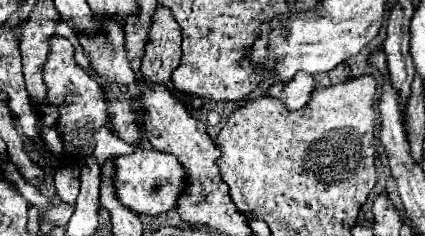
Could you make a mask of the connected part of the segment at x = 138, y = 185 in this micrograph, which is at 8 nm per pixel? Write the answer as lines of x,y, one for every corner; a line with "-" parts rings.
140,149
132,155
122,155
116,159
116,195
132,211
142,215
162,215
178,205
178,197
186,189
186,169
170,153
156,149

